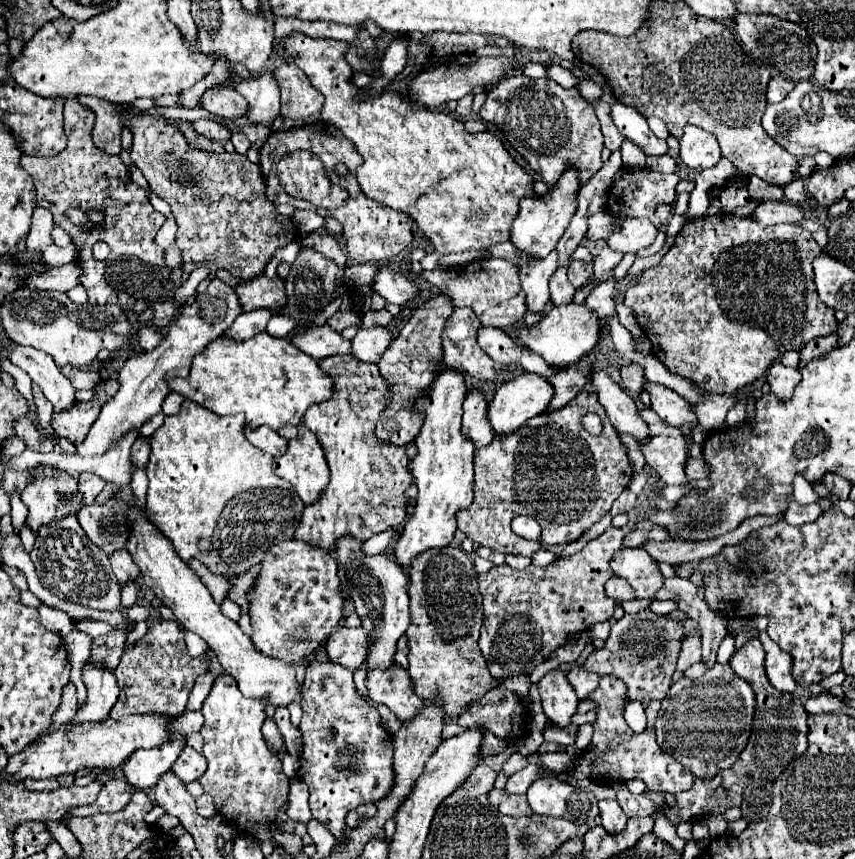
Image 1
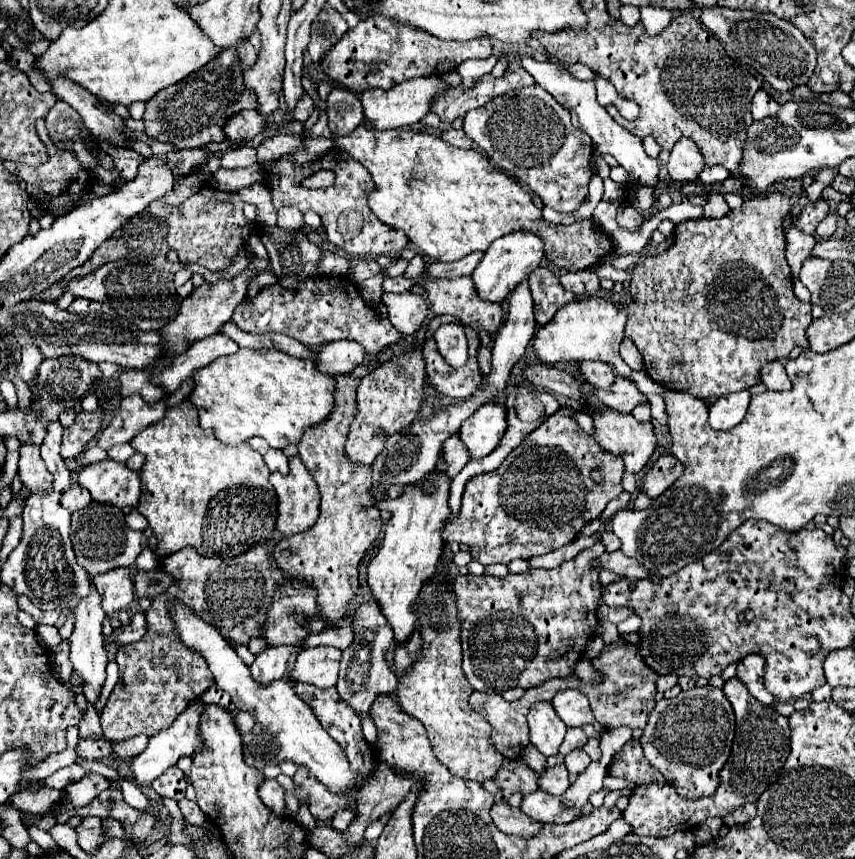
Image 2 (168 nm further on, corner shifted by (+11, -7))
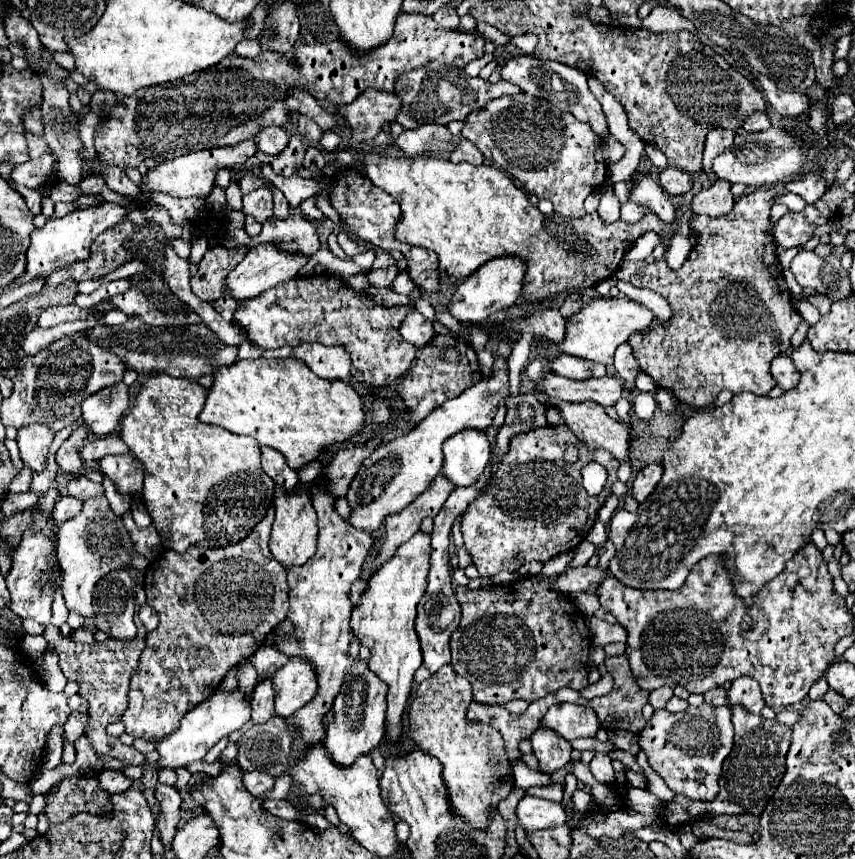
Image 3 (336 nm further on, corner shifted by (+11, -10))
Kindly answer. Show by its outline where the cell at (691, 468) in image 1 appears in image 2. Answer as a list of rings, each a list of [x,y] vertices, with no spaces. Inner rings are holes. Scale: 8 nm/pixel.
[[[660,455],[658,461],[652,465],[652,469],[646,473],[642,481],[642,491],[650,497],[656,499],[660,493],[664,493],[680,475],[684,473],[682,463],[674,455]]]

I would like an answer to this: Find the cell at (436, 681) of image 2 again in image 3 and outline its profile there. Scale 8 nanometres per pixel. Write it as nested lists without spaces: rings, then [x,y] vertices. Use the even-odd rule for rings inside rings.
[[[446,664],[418,686],[416,696],[410,702],[408,724],[416,746],[442,762],[442,776],[456,814],[468,824],[474,824],[474,828],[486,828],[488,810],[510,794],[514,782],[500,732],[488,724],[470,722],[466,718],[470,702],[472,688],[468,680],[458,676],[452,664]]]

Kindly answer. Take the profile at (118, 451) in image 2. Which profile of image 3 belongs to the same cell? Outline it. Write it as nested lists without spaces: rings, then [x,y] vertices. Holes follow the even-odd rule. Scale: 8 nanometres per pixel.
[[[132,454],[104,456],[100,468],[116,482],[120,492],[140,494],[142,488],[142,464]]]

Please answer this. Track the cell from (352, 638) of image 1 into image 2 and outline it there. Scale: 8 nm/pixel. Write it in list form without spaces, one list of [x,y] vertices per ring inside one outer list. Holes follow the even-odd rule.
[[[314,647],[302,649],[298,655],[294,669],[284,675],[284,679],[292,685],[308,683],[318,689],[328,689],[336,685],[338,679],[338,663],[340,663],[340,649],[334,647]]]

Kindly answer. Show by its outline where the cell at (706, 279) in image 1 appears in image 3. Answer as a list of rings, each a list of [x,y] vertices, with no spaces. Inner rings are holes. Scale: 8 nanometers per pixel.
[[[780,184],[774,188],[758,188],[740,196],[726,216],[692,216],[690,230],[696,234],[696,244],[680,270],[670,270],[664,260],[642,260],[622,262],[616,272],[616,278],[626,280],[636,288],[658,292],[668,300],[672,318],[644,334],[632,334],[628,344],[634,348],[642,372],[646,372],[660,388],[672,390],[682,404],[708,408],[722,390],[730,390],[732,394],[752,392],[764,396],[776,386],[770,376],[770,362],[790,348],[790,338],[802,322],[802,316],[792,308],[792,296],[782,276],[772,234],[774,222],[770,218],[770,208],[782,194],[784,188]]]

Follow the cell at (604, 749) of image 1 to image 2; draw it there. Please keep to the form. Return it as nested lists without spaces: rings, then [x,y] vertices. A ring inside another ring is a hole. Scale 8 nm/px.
[[[630,739],[612,759],[612,763],[608,765],[608,773],[612,777],[620,777],[626,779],[630,783],[636,785],[648,785],[648,783],[666,783],[666,779],[662,777],[662,773],[658,773],[658,769],[654,769],[644,753],[642,747],[636,739]]]

